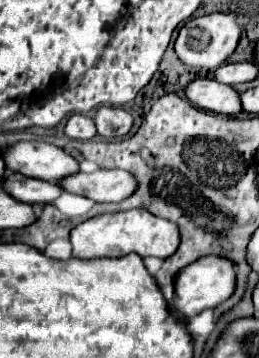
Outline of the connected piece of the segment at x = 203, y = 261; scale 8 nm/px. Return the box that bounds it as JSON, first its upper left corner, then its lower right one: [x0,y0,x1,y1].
[174,255,236,317]

